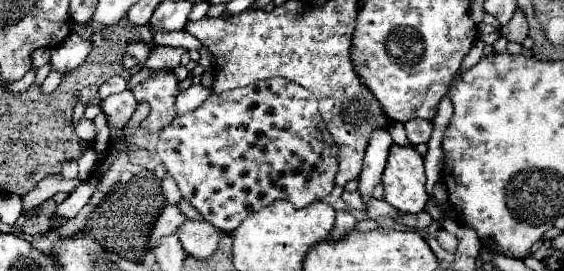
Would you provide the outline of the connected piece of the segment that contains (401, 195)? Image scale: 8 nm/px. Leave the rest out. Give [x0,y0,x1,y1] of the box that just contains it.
[382,144,428,212]

